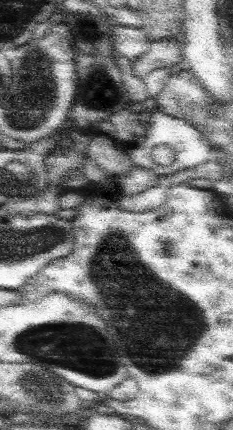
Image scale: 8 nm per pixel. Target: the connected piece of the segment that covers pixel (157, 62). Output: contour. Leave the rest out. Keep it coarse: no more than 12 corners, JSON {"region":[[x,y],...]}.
{"region":[[182,39],[153,41],[136,76],[184,62]]}

